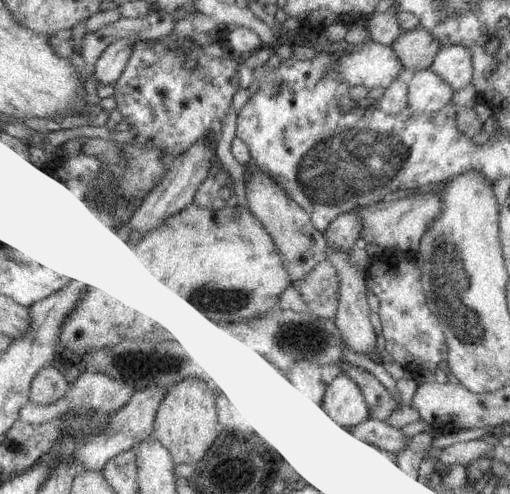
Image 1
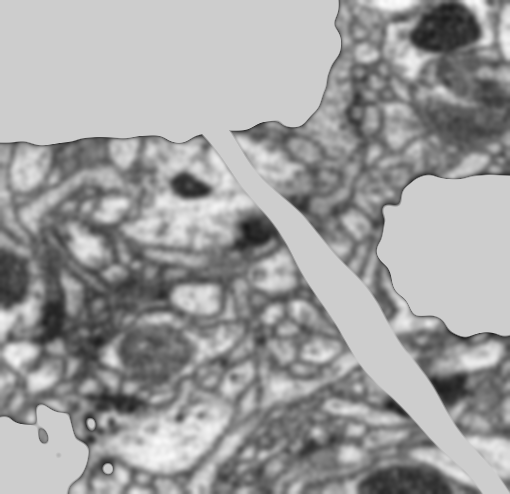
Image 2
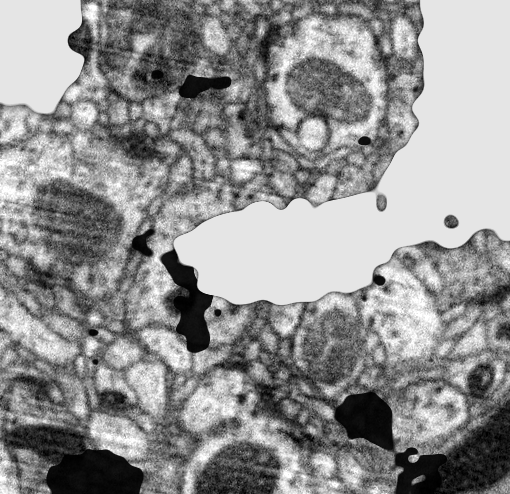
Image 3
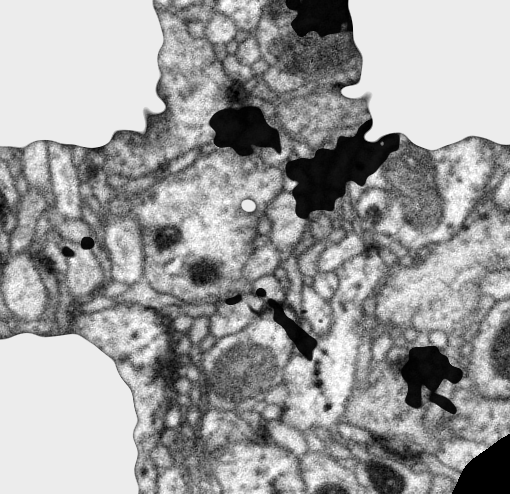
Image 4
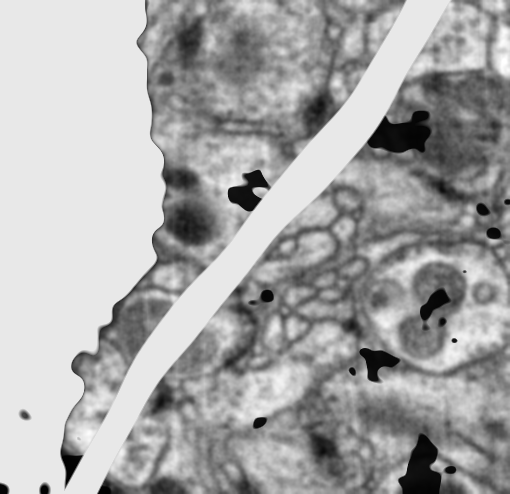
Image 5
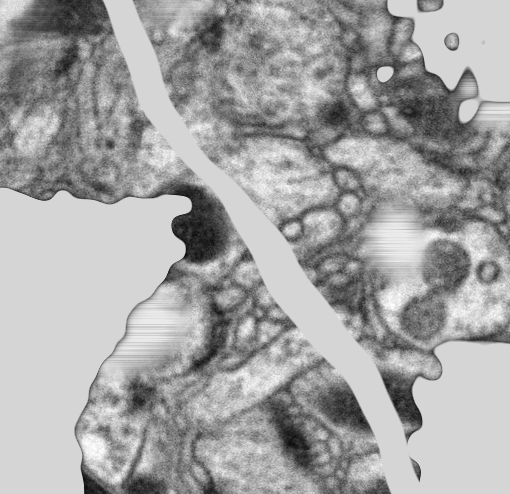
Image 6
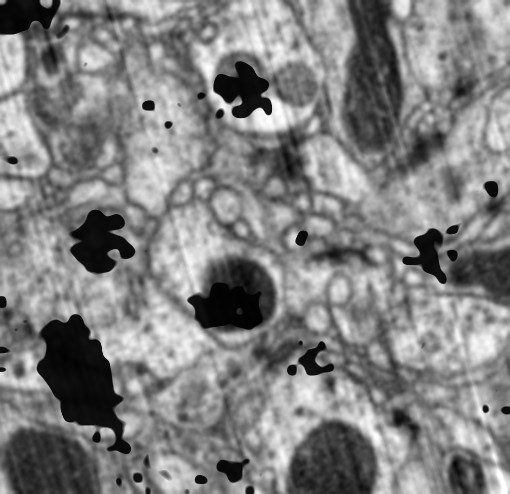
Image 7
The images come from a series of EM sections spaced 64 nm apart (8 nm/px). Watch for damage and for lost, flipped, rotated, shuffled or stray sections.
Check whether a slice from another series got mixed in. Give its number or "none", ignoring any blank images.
1

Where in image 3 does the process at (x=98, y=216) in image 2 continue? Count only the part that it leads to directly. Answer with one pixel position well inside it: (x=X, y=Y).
(x=178, y=352)

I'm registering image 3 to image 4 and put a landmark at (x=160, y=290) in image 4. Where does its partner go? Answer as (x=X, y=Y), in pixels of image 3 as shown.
(x=216, y=343)

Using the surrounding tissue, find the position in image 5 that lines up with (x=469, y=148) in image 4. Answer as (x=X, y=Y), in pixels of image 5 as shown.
(x=499, y=313)

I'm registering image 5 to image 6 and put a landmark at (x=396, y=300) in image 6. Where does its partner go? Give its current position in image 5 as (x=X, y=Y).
(x=389, y=318)

